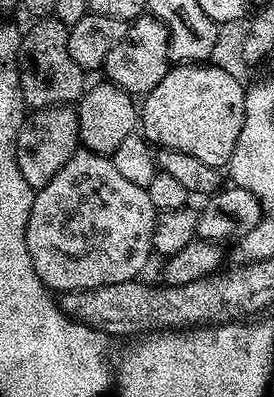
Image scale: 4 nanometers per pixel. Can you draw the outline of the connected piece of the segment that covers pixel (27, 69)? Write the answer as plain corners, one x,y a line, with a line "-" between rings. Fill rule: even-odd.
49,17
37,19
29,31
23,32
20,41
20,84
24,106
28,109
72,105
86,90
86,73
70,57
68,48
68,27
61,19

